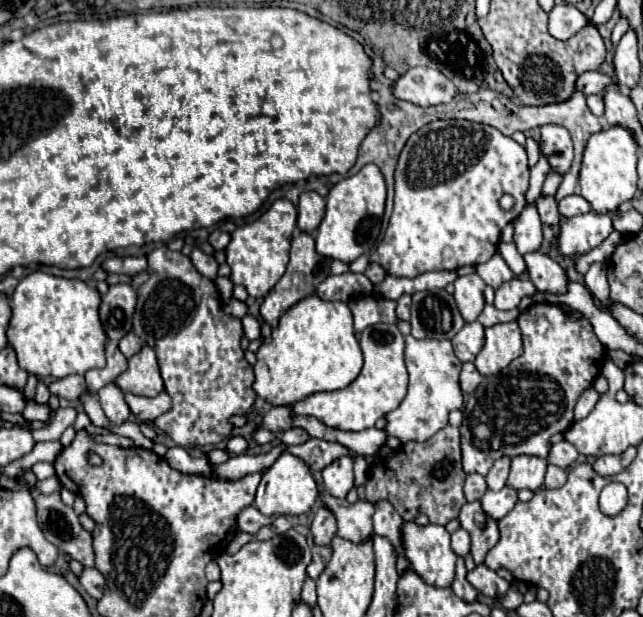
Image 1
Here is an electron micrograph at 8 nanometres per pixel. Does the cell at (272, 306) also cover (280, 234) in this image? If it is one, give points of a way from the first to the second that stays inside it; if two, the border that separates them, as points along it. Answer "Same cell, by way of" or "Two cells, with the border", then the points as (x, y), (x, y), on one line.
Two cells, with the border (264, 298), (285, 274), (290, 261), (291, 239), (297, 230)

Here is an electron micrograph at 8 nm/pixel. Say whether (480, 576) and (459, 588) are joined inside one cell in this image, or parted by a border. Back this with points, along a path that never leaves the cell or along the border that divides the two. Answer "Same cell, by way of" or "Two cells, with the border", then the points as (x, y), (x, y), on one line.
Two cells, with the border (468, 572), (467, 579), (469, 580), (469, 583), (477, 590), (477, 593), (480, 597)

